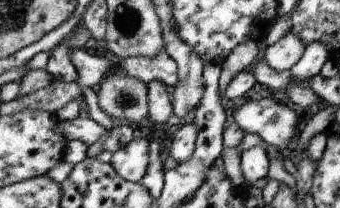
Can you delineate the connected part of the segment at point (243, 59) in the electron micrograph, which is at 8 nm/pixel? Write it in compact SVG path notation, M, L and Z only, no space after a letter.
M255 41L243 42L225 60L221 61L221 78L219 78L219 96L225 96L225 88L247 66L253 64L253 60L259 56L259 44Z

